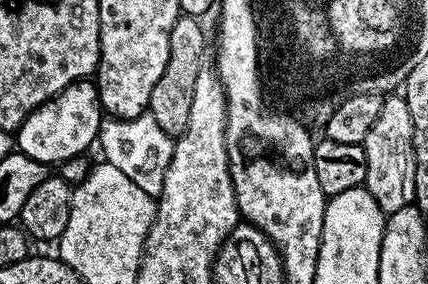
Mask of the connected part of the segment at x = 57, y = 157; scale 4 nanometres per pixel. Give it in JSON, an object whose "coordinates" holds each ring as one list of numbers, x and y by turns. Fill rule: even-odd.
{"coordinates":[[89,79,77,80,62,92,46,100,35,112,29,112,26,121,16,129,16,148,35,164,58,166,63,161,81,156,89,144,98,138,98,128,102,125,104,113,98,102,97,83]]}

